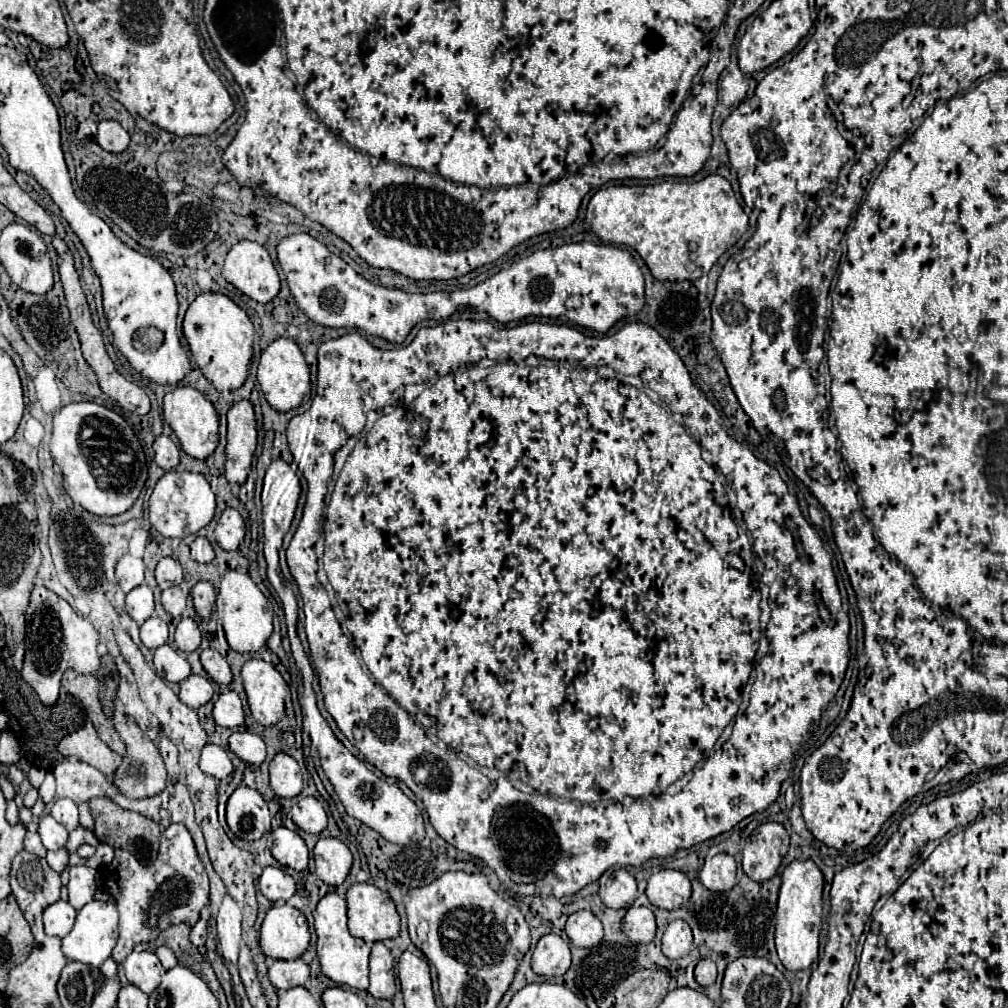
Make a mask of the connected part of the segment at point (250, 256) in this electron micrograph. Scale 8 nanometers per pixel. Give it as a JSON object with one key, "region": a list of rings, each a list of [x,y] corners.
{"region":[[[251,240],[237,242],[223,266],[223,278],[255,302],[269,302],[279,292],[279,274],[267,250]]]}

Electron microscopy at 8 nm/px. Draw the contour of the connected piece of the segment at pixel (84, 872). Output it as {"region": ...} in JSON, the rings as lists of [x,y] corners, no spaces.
{"region":[[[73,866],[71,868],[71,880],[67,882],[69,888],[69,904],[75,910],[81,910],[87,902],[93,900],[97,882],[95,882],[97,870],[89,866]]]}

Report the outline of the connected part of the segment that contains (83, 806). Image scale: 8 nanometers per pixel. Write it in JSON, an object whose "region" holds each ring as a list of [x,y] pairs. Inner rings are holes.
{"region":[[[79,803],[79,820],[80,825],[87,829],[94,829],[94,820],[91,816],[87,803]]]}

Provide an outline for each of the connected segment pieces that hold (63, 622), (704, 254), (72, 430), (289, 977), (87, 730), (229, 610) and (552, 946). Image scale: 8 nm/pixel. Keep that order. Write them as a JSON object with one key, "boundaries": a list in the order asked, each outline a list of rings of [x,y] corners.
{"boundaries":[[[[35,586],[31,592],[31,604],[27,608],[27,636],[25,636],[25,666],[21,670],[23,680],[37,692],[43,704],[55,704],[59,698],[61,676],[65,670],[81,674],[95,674],[99,670],[99,632],[93,624],[79,616],[63,598],[45,586]]],[[[711,174],[699,182],[659,182],[649,186],[607,186],[589,202],[586,221],[603,242],[627,244],[639,252],[657,280],[697,280],[749,228],[731,184]]],[[[75,402],[55,412],[51,456],[63,472],[71,500],[97,516],[129,510],[147,480],[145,454],[131,426],[123,416],[95,402]]],[[[275,960],[269,966],[269,980],[277,990],[289,990],[295,986],[303,986],[309,980],[309,966],[297,960]]],[[[87,722],[81,730],[67,734],[57,744],[57,750],[61,756],[83,760],[107,776],[113,776],[121,764],[121,756],[115,754],[105,742],[99,740],[91,722]]],[[[229,570],[221,580],[217,591],[216,604],[219,620],[225,628],[225,636],[229,646],[235,652],[259,652],[273,632],[273,608],[271,602],[263,596],[263,592],[255,586],[249,574],[241,574],[237,570]]],[[[557,934],[543,936],[535,946],[531,966],[533,966],[533,972],[547,976],[547,978],[563,976],[571,966],[569,944]]]]}

